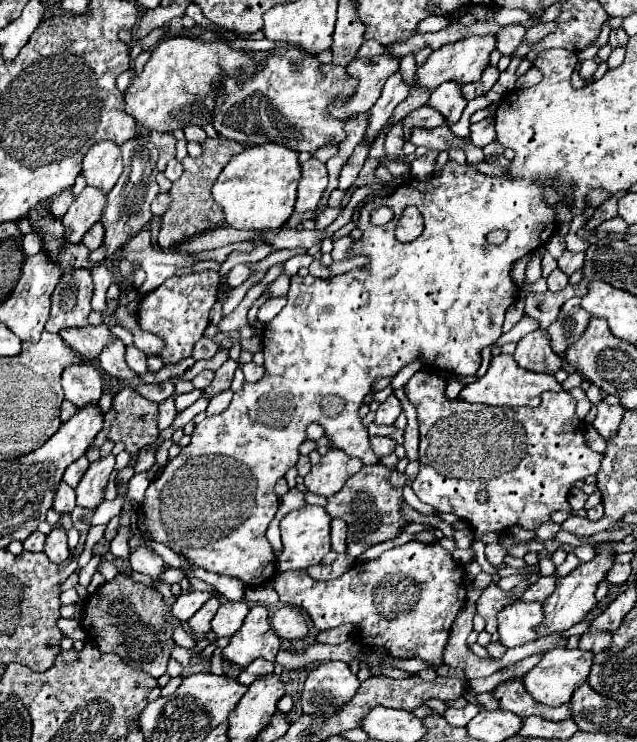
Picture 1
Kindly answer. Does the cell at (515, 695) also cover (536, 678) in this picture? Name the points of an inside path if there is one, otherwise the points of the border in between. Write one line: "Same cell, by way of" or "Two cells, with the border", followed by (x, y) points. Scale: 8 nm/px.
Two cells, with the border (523, 679), (526, 692), (536, 702), (553, 707), (570, 703)

